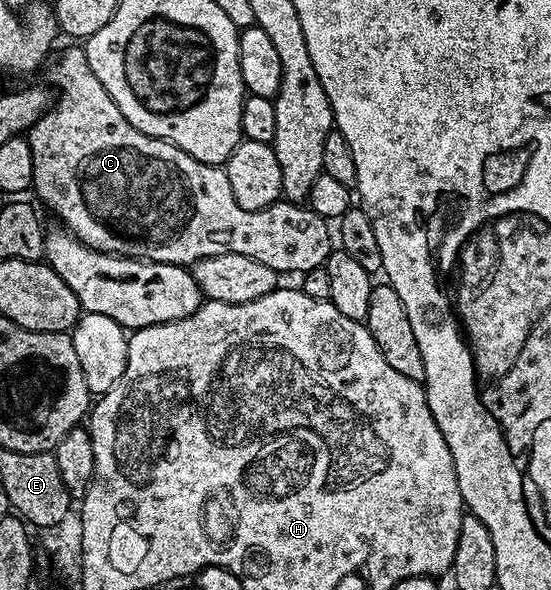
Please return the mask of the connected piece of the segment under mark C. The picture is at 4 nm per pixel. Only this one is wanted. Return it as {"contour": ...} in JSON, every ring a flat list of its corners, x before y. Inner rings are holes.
{"contour":[[79,45,71,46,75,47,65,48,59,56,56,54,50,60,52,63,51,68,49,68,50,63,46,68,46,71,48,70,46,82,57,92,57,98,54,100,51,110,46,111,32,125,30,131,26,132,25,138,33,153,33,181,31,182,33,195,36,195,63,222,60,224,75,238,80,239,86,247,92,247,94,251,104,251,110,255,124,255,126,259,142,259,148,263,194,265,199,259,217,257,221,253,241,253,241,257,253,257,253,261,261,261,261,265,269,265,269,269,280,273,286,273,286,271,304,273,326,264,333,250,333,231,332,228,331,231,327,228,330,227,328,220,322,219,317,212,311,210,310,206,286,201,280,201,256,211,241,209,241,205,237,205,237,197,233,197,229,177,222,166,197,161,177,145,133,129,133,125,129,125,129,121,125,121,121,109,117,109,113,97,109,97,109,93,105,93,105,85,101,85,101,81,97,81,97,77,93,73,93,69,89,69,86,50]]}

